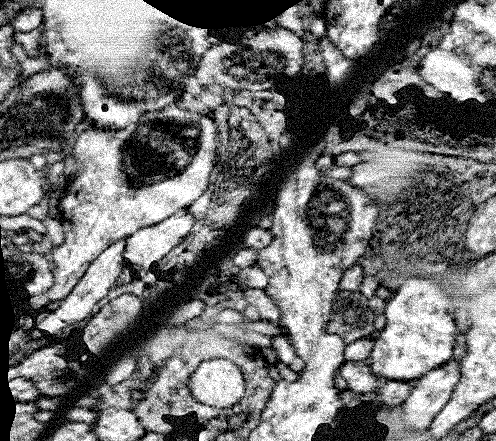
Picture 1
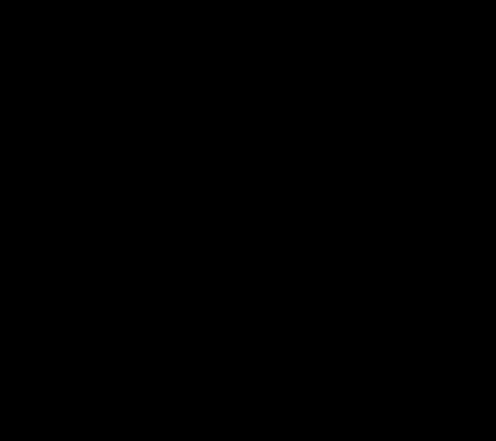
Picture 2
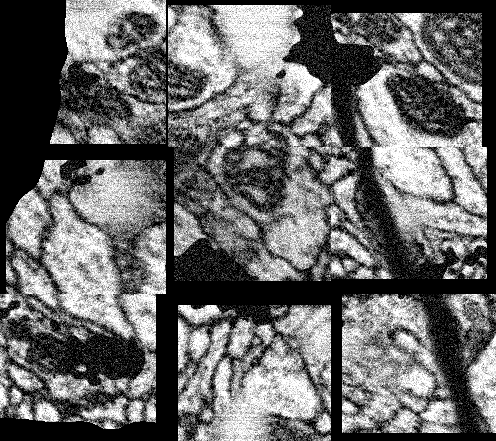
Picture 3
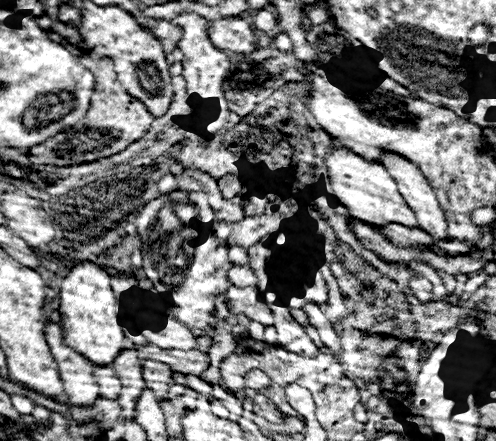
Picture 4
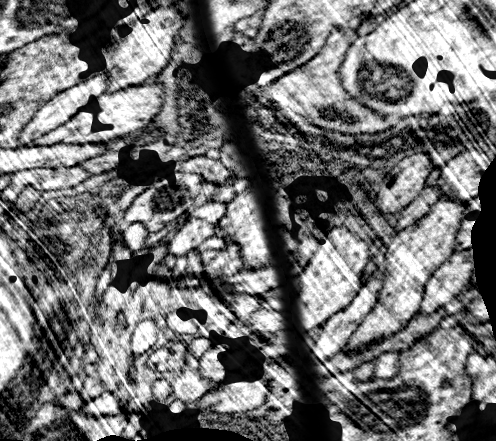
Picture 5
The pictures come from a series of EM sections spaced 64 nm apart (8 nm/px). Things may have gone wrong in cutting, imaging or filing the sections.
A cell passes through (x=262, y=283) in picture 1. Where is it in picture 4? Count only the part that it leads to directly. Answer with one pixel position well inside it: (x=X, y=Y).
(x=241, y=278)

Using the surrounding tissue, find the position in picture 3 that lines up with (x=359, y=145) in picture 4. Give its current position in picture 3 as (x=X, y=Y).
(x=393, y=141)

